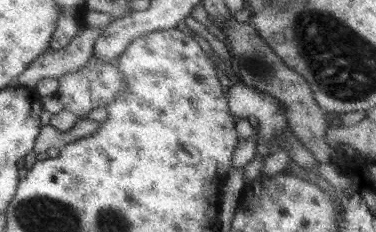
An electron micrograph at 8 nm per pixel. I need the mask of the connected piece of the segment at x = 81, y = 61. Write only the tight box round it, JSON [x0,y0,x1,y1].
[16,28,101,89]

